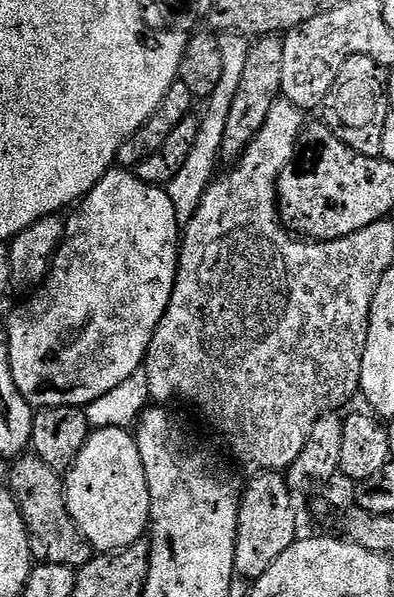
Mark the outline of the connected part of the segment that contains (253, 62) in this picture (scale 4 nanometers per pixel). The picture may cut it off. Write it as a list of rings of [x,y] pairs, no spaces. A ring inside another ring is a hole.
[[[262,36],[251,45],[244,76],[241,77],[240,88],[232,103],[228,115],[227,128],[224,130],[221,157],[237,160],[249,148],[250,142],[268,118],[268,112],[274,102],[279,101],[282,89],[282,65],[284,64],[284,48],[282,38],[278,36]]]

